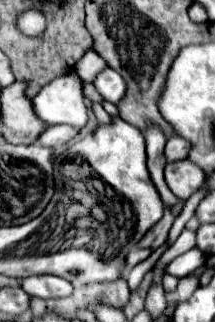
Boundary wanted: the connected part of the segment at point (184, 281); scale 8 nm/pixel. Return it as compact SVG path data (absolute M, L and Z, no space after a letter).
M181 278L179 286L173 292L165 292L165 300L167 304L181 304L185 300L189 300L189 296L193 294L193 290L199 286L197 278Z

